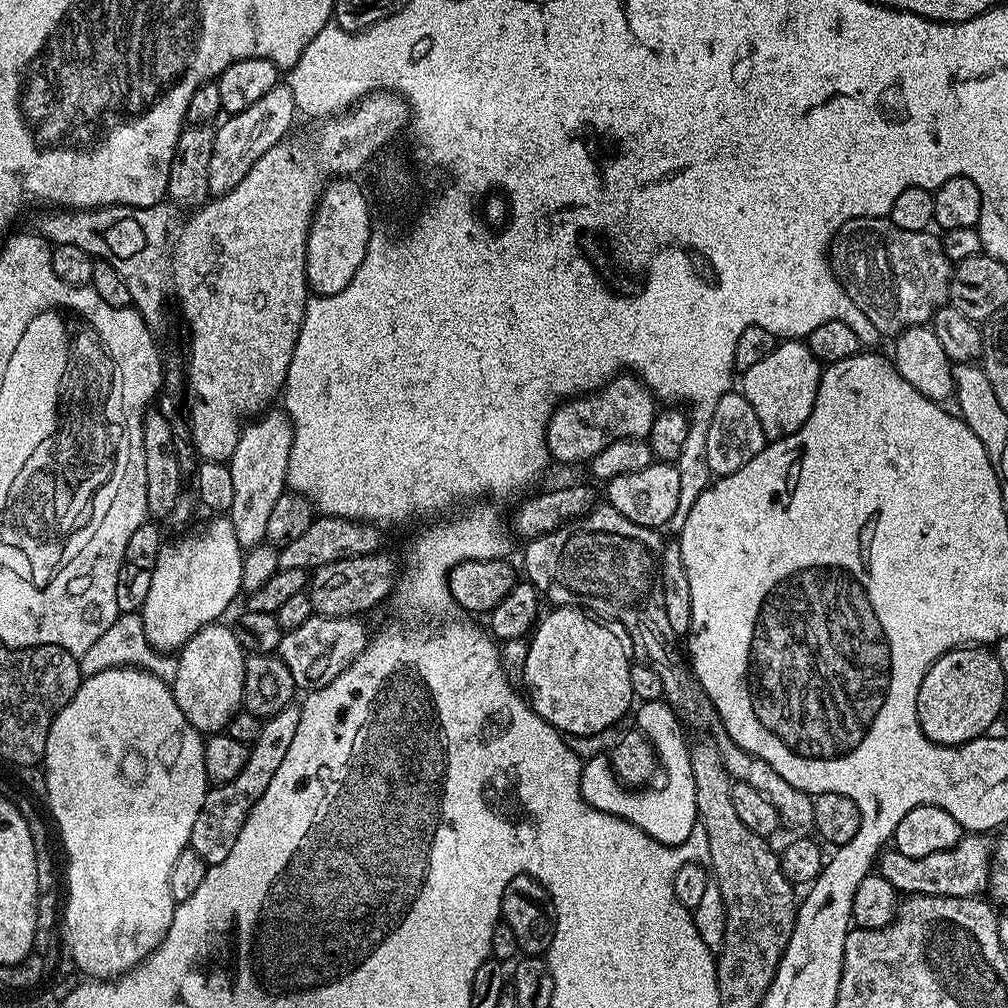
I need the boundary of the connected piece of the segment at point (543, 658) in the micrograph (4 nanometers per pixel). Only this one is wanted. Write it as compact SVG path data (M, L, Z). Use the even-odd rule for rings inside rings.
M556 606L551 610L549 616L539 617L522 665L524 680L532 691L530 707L569 737L598 734L598 730L614 726L633 711L629 649L619 631L611 632L607 623L585 609Z

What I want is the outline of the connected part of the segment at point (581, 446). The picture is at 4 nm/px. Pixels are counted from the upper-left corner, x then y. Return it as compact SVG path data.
M617 374L605 383L604 387L583 396L569 398L557 408L548 423L548 455L553 461L561 460L561 465L572 466L579 460L590 462L598 450L606 450L610 442L619 440L647 440L650 426L654 426L654 418L658 411L657 397L645 386L635 374Z

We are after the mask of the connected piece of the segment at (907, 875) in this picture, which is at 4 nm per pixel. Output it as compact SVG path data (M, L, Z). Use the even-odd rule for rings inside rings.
M964 834L960 841L950 850L942 850L938 854L926 854L926 858L910 858L906 854L895 850L881 851L878 857L879 875L885 876L890 886L896 888L897 893L917 896L980 896L988 887L988 877L994 867L994 840L988 834Z

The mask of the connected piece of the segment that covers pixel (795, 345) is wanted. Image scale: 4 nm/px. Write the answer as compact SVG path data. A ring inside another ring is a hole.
M795 339L777 343L767 358L742 374L742 395L754 406L754 414L758 414L758 422L762 422L762 430L769 441L794 434L806 418L810 418L810 410L816 405L821 371L822 365L807 343Z

